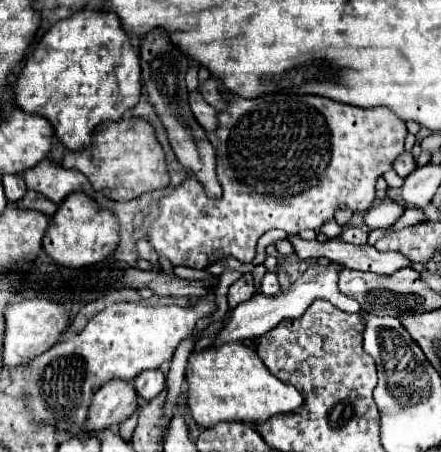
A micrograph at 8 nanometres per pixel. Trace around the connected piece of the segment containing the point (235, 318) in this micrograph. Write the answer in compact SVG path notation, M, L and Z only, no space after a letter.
M332 264L332 266L310 266L308 272L304 272L290 288L282 290L280 294L274 294L274 296L266 296L266 294L254 294L248 302L242 302L240 306L236 306L232 310L232 318L230 318L230 324L226 328L222 328L218 332L218 338L214 340L214 346L220 346L224 342L242 342L244 338L260 338L264 336L268 330L276 328L282 320L286 318L298 318L304 314L304 310L316 300L316 298L324 298L328 302L332 302L338 310L342 312L350 312L350 314L358 314L360 312L360 304L354 300L354 298L348 298L344 296L340 290L338 290L338 264Z

